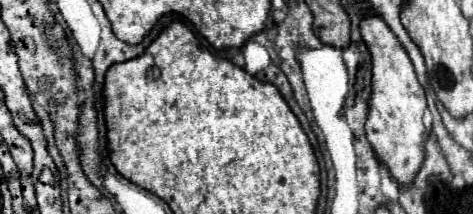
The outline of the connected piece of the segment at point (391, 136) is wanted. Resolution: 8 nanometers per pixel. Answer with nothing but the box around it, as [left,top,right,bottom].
[360,18,426,184]

